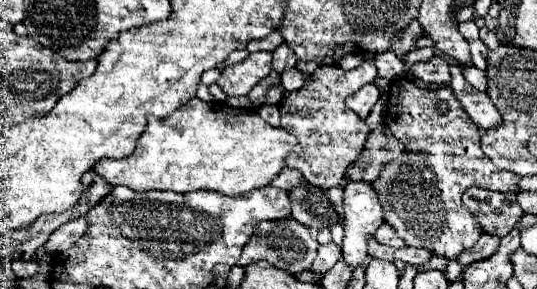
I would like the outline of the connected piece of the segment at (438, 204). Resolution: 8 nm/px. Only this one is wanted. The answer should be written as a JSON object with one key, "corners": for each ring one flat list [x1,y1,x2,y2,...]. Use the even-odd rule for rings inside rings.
{"corners":[[407,76,393,80,387,100,385,126,405,146,401,158,393,162,395,166,385,166,373,182,383,206,385,222,401,234,407,246,427,248,455,260,459,252,471,248,481,236,481,226,463,206,461,194,471,186,497,192,517,192,521,178,497,168,483,154,477,126,457,102,449,86,423,90],[439,102,447,104,445,114,439,112]]}

